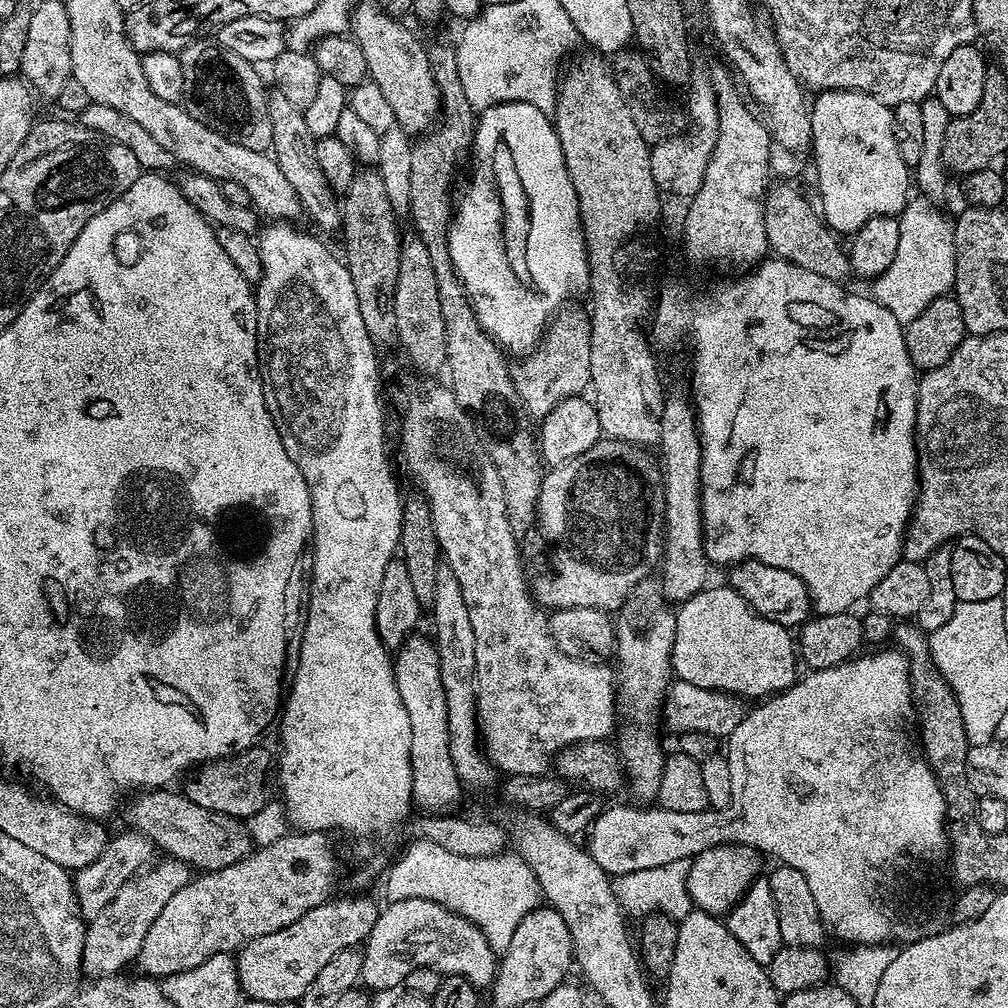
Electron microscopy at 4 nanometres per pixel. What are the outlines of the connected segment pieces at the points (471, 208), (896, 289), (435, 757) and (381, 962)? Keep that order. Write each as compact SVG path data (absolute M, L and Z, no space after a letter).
M506 101L504 104L496 104L492 108L488 108L479 113L476 121L476 132L472 136L472 146L470 149L470 157L472 156L472 181L468 184L468 189L460 196L460 201L455 201L454 215L451 217L448 225L448 253L452 259L452 268L456 271L456 275L460 278L460 283L464 285L464 290L468 294L469 300L472 302L472 308L476 312L478 322L493 340L497 341L505 353L520 352L516 354L527 354L536 347L538 341L543 337L546 331L546 325L551 321L554 313L565 303L567 296L572 296L575 292L580 292L589 287L588 285L588 245L584 242L584 227L580 224L580 207L578 206L578 198L574 194L574 186L570 182L570 174L566 170L566 162L562 158L562 146L558 142L558 134L556 133L555 123L550 119L549 113L543 112L537 106L528 105L526 102Z
M927 198L919 199L909 199L904 211L898 217L900 221L898 254L894 254L894 262L890 262L887 270L871 281L870 284L870 288L872 288L870 292L875 303L877 305L881 304L889 312L887 315L901 326L914 322L914 318L918 318L918 314L922 314L922 310L926 310L926 306L930 306L930 302L934 302L934 298L949 295L956 282L956 243L952 237L953 221L951 219L947 220L936 209L939 207L933 201Z
M411 634L395 651L392 661L394 682L410 718L410 762L412 763L412 799L432 810L448 810L460 796L462 781L450 758L448 711L442 690L442 674L435 639Z
M406 898L402 902L385 903L378 914L378 922L374 922L374 930L370 930L368 939L363 941L362 951L364 961L360 978L363 987L368 990L377 988L380 992L387 988L399 989L406 974L419 968L433 968L444 976L464 976L476 989L484 990L496 977L498 963L498 954L492 949L480 927L465 916L459 916L457 912L451 912L446 906L426 898Z

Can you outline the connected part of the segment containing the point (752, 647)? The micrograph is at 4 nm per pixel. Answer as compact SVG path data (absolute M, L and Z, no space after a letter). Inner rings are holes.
M706 586L698 594L683 601L676 612L676 633L674 634L674 650L672 651L672 671L681 677L691 677L693 681L700 682L705 679L704 672L712 668L712 672L718 679L724 680L731 674L732 668L736 676L744 680L748 688L756 684L756 675L768 664L768 655L776 644L776 632L781 631L778 622L770 622L770 618L762 618L748 605L743 598L730 586L724 588L712 588Z

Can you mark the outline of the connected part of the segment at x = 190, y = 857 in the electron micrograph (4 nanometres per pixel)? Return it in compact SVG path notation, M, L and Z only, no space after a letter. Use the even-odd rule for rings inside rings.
M158 788L144 790L133 796L136 797L128 804L127 827L141 832L159 851L160 848L164 851L161 853L183 860L201 873L222 870L223 867L246 858L254 849L243 819L206 810L206 806L190 802L183 791Z

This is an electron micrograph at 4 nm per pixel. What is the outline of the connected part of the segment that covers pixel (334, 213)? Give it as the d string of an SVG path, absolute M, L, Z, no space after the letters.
M272 90L268 92L268 113L272 135L270 155L278 162L278 170L282 170L282 174L289 179L290 186L294 186L294 192L298 194L301 207L321 228L319 231L339 233L342 228L342 204L337 193L333 192L326 182L326 174L322 174L318 166L316 149L318 137L310 134L310 130L306 127L304 110L294 106L294 102L289 102L281 92Z

